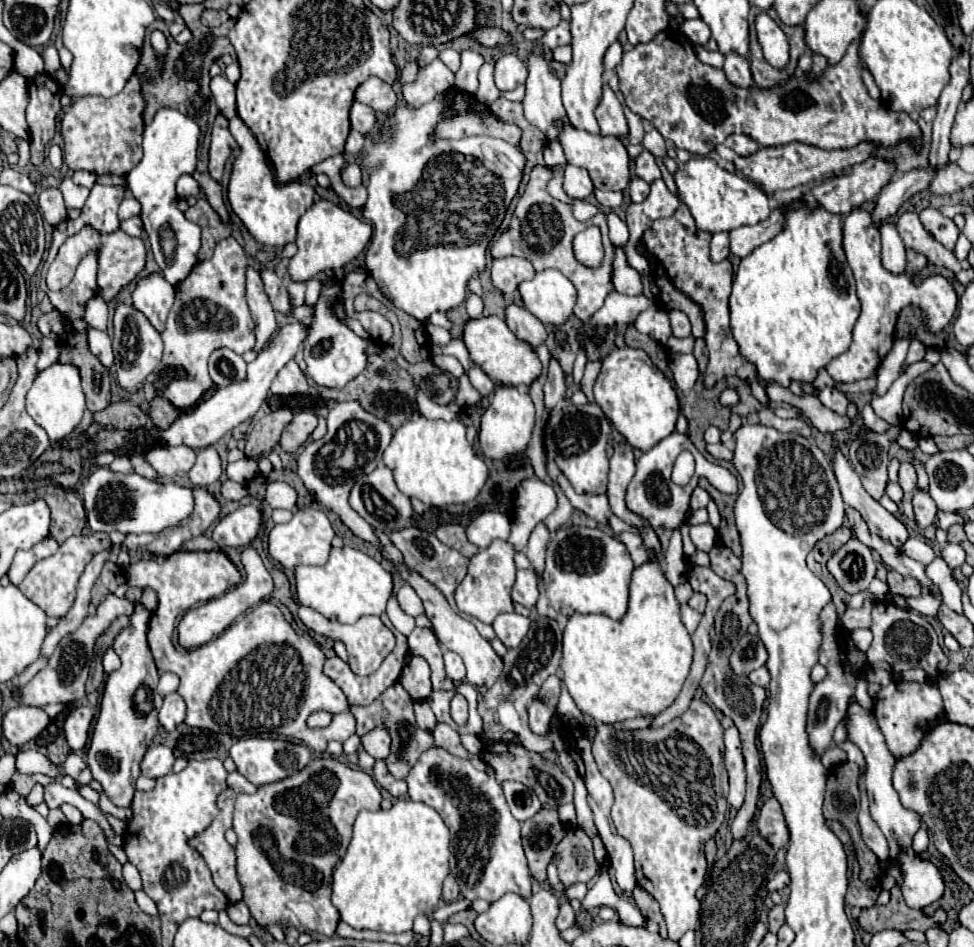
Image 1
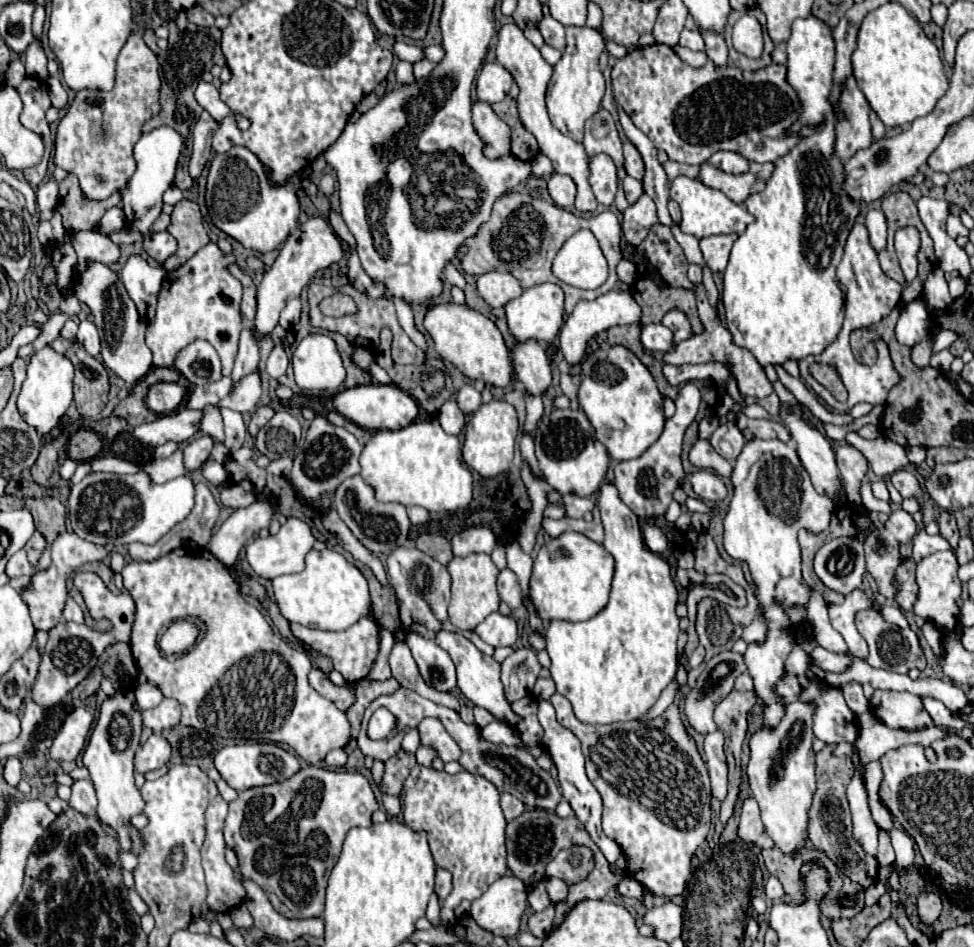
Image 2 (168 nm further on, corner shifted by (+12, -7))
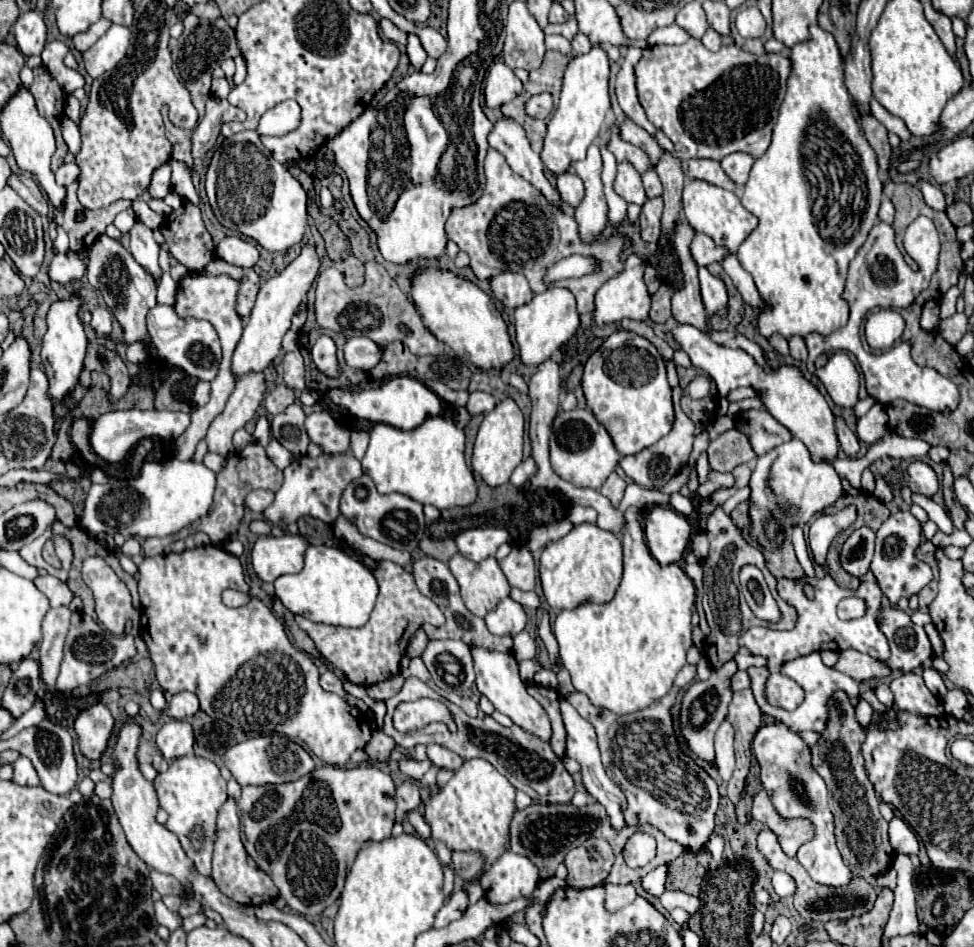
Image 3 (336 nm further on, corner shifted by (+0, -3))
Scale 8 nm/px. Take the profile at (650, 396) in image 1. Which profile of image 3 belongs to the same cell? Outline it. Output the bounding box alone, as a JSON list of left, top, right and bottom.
[582,332,674,456]

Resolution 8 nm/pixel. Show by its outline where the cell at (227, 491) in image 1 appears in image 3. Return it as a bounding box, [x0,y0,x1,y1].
[244,490,274,514]

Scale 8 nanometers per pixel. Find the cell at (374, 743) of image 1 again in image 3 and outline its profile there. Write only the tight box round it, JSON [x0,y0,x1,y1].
[382,678,574,804]

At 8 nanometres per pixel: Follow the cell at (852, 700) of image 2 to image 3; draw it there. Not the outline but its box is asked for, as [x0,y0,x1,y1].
[856,698,874,728]

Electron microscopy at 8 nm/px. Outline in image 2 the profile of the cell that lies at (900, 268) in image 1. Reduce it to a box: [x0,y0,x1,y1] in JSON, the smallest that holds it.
[866,210,886,252]

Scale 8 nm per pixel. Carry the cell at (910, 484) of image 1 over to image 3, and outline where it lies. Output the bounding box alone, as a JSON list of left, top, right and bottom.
[908,462,940,496]

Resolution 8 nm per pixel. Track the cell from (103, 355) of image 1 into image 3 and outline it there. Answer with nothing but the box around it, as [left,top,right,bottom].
[90,306,112,336]

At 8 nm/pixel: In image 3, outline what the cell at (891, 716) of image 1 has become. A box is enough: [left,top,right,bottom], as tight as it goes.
[890,674,942,716]

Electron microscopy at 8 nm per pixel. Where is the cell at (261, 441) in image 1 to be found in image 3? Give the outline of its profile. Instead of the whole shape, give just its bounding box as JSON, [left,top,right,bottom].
[264,386,294,414]

